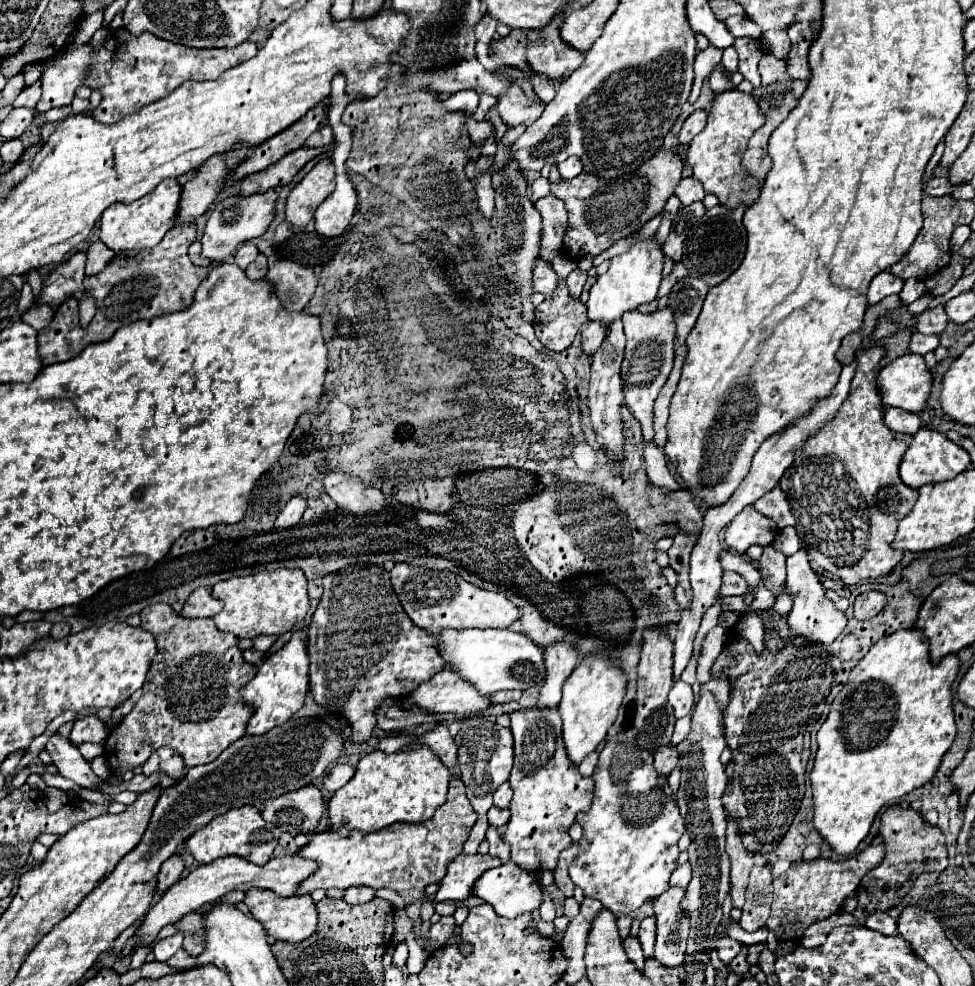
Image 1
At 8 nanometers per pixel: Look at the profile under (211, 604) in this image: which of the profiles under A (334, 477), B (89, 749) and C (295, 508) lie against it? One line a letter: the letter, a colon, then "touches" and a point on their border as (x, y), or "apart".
A: apart
B: apart
C: apart

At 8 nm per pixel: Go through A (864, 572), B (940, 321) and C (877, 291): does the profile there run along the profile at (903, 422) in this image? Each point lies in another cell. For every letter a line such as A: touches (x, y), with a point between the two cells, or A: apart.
A: touches (885, 424)
B: apart
C: apart

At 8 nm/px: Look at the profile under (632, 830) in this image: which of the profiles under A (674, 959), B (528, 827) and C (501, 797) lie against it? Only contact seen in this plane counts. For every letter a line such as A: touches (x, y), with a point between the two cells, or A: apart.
A: touches (660, 894)
B: touches (591, 800)
C: apart

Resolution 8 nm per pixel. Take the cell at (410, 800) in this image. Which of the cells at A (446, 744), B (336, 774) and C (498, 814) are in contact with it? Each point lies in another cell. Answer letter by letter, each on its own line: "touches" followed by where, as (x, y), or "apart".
A: touches (436, 756)
B: touches (347, 782)
C: apart

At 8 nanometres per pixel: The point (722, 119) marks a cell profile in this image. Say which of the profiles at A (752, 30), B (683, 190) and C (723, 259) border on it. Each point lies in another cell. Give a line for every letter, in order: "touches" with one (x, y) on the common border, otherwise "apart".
A: apart
B: touches (700, 183)
C: touches (733, 208)

